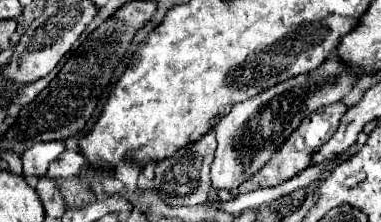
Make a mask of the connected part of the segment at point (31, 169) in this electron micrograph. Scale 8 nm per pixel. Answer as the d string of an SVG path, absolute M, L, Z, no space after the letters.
M35 143L31 149L23 153L23 177L25 179L41 179L47 173L47 167L53 159L63 151L63 143Z

